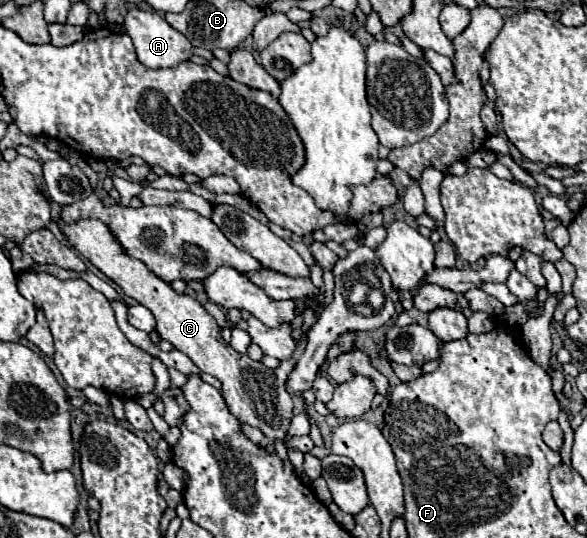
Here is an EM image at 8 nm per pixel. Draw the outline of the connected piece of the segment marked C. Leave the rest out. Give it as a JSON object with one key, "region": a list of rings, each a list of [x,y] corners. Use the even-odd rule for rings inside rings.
{"region":[[[91,218],[91,220],[75,222],[73,226],[67,226],[61,220],[57,224],[59,224],[61,232],[67,236],[67,240],[85,258],[89,258],[91,264],[95,264],[105,276],[113,278],[113,282],[117,282],[127,296],[135,298],[139,304],[147,306],[153,312],[153,316],[157,320],[155,330],[159,332],[159,336],[163,340],[171,342],[173,348],[187,354],[201,372],[207,372],[221,382],[221,394],[225,398],[225,404],[239,422],[259,428],[271,440],[287,438],[287,428],[293,418],[293,400],[291,400],[289,392],[285,390],[285,382],[287,382],[289,372],[293,370],[293,364],[303,354],[303,348],[307,344],[305,336],[301,336],[301,342],[297,342],[297,350],[289,362],[283,362],[275,370],[265,368],[261,362],[251,360],[247,354],[235,352],[221,338],[219,324],[205,312],[205,308],[197,300],[193,300],[185,294],[173,292],[173,288],[169,284],[165,284],[155,274],[149,274],[149,270],[145,268],[143,262],[129,258],[121,250],[121,246],[117,246],[117,238],[113,238],[113,234],[109,234],[109,228],[103,222],[97,222],[95,218]]]}

